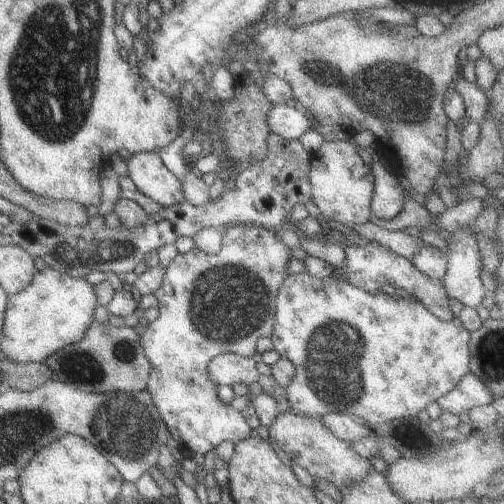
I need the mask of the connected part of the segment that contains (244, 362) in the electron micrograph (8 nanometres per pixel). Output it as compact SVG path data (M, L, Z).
M234 353L216 355L207 365L206 374L217 386L244 382L250 385L259 375L251 357L239 357Z

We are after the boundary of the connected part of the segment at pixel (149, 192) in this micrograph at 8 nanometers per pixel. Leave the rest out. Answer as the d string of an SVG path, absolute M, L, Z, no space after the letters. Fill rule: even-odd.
M135 152L126 161L127 177L133 182L140 194L159 206L167 207L184 200L181 183L163 164L155 152Z

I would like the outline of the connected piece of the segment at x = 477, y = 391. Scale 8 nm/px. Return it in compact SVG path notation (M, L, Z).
M465 374L457 385L435 403L441 413L463 415L478 405L490 405L487 388L473 374Z

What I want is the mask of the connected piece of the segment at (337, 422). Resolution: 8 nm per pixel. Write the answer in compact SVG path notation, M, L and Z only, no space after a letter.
M330 413L319 420L331 434L341 441L353 443L372 434L369 427L348 413Z

